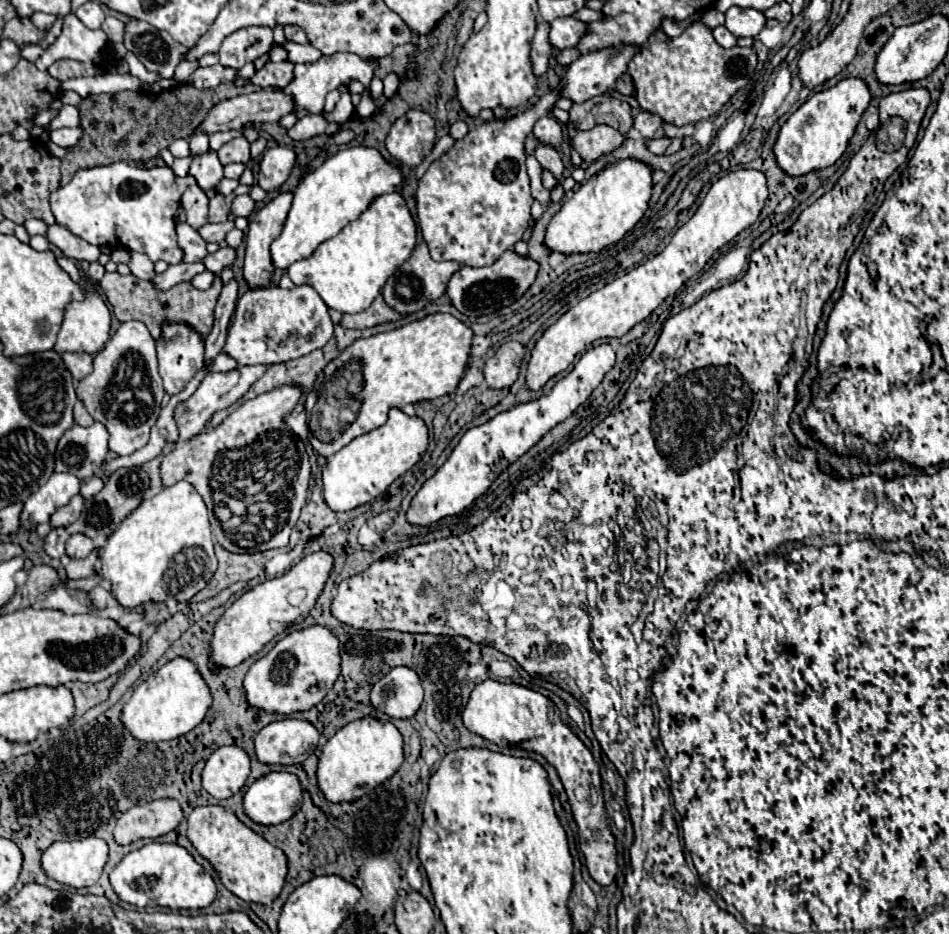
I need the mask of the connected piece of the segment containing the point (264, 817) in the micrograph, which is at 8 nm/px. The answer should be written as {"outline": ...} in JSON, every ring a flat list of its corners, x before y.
{"outline":[[270,772,248,786,244,794,246,816,262,826,290,820,302,804,302,788,294,774]]}

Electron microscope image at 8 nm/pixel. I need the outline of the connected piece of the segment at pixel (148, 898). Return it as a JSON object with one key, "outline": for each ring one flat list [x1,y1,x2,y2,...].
{"outline":[[146,844,124,856,110,872,110,884,120,900,134,906,164,906,170,910,200,910,214,902,216,884,210,874,194,862,194,858,178,844]]}

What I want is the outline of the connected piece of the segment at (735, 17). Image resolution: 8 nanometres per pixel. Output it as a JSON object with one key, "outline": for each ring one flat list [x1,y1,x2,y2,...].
{"outline":[[732,6,728,8,726,12,726,22,724,26,736,36,736,38,742,38,742,36,756,36,766,24,766,18,762,12,758,10,752,10,752,8,738,8,738,6]]}

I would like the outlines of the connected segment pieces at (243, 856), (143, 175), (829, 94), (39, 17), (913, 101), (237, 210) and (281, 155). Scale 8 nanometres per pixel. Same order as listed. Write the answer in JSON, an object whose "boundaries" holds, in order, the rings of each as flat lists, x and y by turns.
{"boundaries":[[[196,806,188,816,186,836,200,856,212,864,224,888,228,888,232,894,244,902,256,904,272,904,278,898,288,870,286,856,280,848,268,844,262,836,244,826,234,812,222,806]],[[118,162,118,166,78,170,66,186,50,194,50,206,58,224,70,228,90,244,130,248,146,254,152,262,164,260,168,264,178,264,182,260,182,250,176,244,174,214,180,206,180,196,194,184,193,176,178,178,168,166,134,168,126,162]],[[844,78,836,86,810,96,780,128,774,144,778,166,788,176,804,176,832,166,846,150,862,112,870,104,868,86,860,78]],[[36,12,36,14,34,14,30,20,32,20,32,24,34,24,38,30,50,30,50,28,54,26,54,22,56,22,56,16]],[[910,88,904,92,888,94,880,100,880,122,886,122,890,116,900,116,908,124,906,142,914,142,928,104,930,94,924,88]],[[248,194,236,196,234,202,232,202,232,214,234,214,236,218,238,218,238,216,248,218,248,216,254,212,254,208,256,208,256,202,254,202]],[[286,146,268,148,260,160,258,184,266,192,276,192,286,182,290,170,294,166,294,160,296,160,296,154,292,148,286,148]]]}

